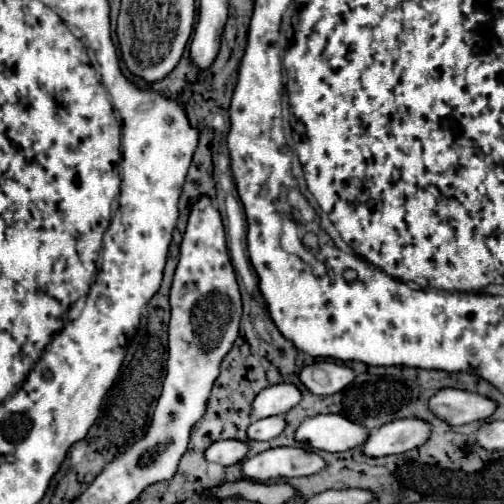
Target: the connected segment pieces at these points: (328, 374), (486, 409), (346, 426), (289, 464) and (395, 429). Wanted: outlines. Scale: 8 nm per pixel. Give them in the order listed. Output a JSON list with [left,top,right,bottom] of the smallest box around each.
[[299,361,355,395],[429,389,497,425],[295,415,367,451],[243,447,327,481],[363,419,431,457]]

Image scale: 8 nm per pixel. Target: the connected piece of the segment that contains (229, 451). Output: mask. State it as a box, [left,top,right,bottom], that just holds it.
[205,439,249,465]

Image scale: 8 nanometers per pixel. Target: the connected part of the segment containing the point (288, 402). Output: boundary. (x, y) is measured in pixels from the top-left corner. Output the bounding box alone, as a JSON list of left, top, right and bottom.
[253,383,303,419]

